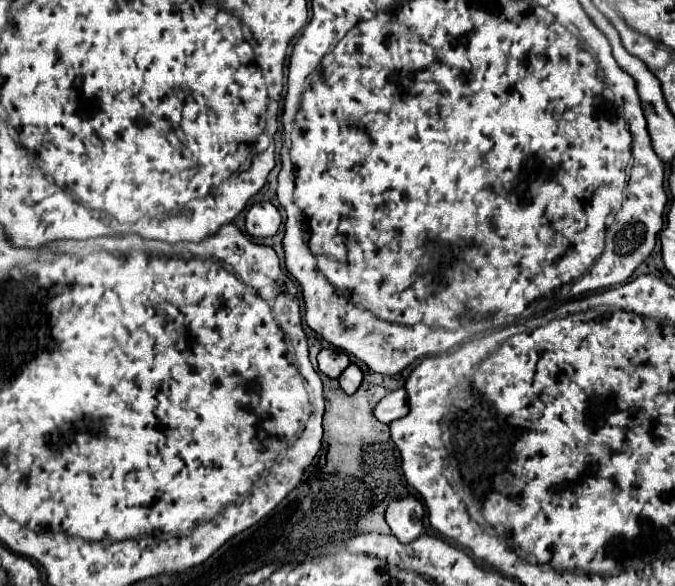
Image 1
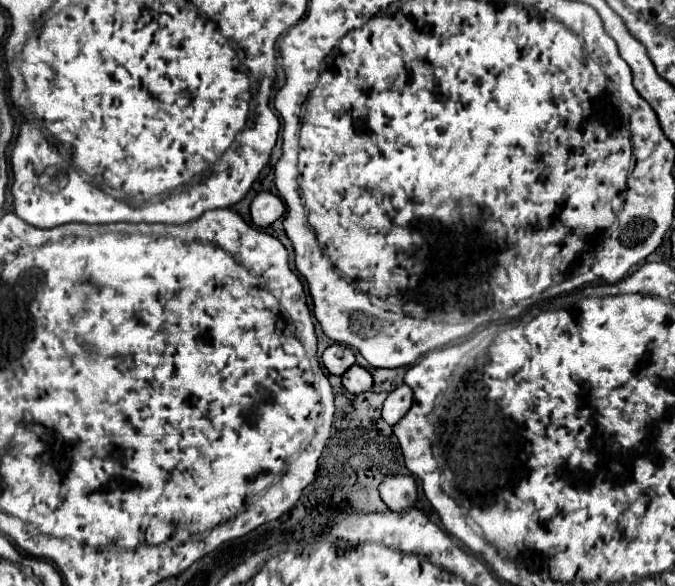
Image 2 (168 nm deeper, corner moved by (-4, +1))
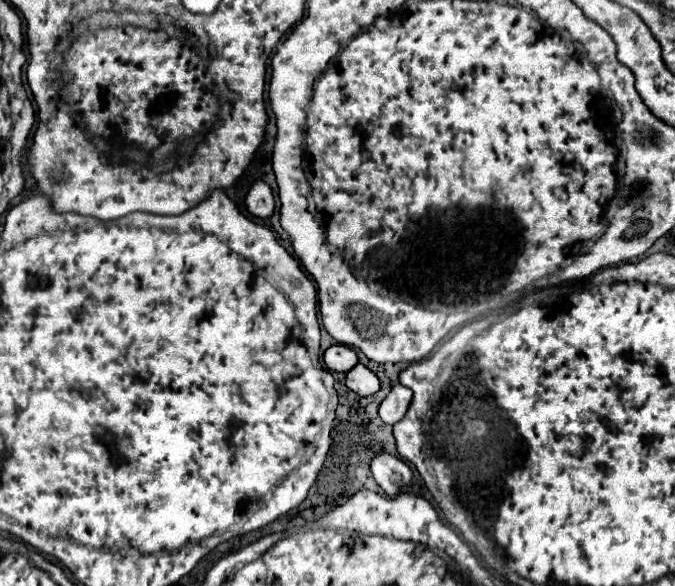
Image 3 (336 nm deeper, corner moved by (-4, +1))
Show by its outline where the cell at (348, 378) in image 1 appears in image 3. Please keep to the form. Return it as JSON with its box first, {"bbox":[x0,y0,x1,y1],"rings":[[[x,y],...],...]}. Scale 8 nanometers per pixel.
{"bbox":[346,363,380,397],"rings":[[[358,363],[354,369],[350,369],[346,373],[346,385],[348,385],[348,389],[352,389],[360,397],[374,395],[380,389],[378,377],[368,367],[364,367],[362,363]]]}

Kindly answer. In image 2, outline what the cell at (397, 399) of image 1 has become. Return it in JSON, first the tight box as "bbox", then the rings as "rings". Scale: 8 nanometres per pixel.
{"bbox":[382,385,412,425],"rings":[[[400,385],[386,397],[384,409],[382,409],[382,419],[388,425],[396,425],[408,413],[410,407],[412,407],[412,389],[408,385]]]}

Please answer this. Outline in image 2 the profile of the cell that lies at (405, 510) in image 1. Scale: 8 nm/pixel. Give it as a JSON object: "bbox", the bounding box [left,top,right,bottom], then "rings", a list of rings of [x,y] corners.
{"bbox":[380,475,418,513],"rings":[[[394,475],[386,477],[380,485],[380,497],[388,505],[390,511],[402,513],[408,507],[414,507],[418,501],[416,481],[410,475]]]}

